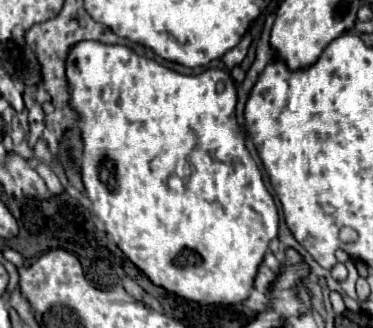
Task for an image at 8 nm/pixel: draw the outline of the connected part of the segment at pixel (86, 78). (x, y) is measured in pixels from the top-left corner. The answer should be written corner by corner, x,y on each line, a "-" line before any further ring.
78,42
66,60
66,76
70,82
70,94
72,94
72,106
80,112
84,126
82,126
82,138
84,138
84,156
82,156
82,182
86,188
86,196
92,202
94,212
106,226
108,238
126,254
126,258
144,272
152,284
198,304
238,304
244,302
252,288
254,278
260,266
260,260
268,252
268,244
272,238
278,236
278,210
276,204
266,190
260,170
256,162
252,160
244,136
240,132
238,120
236,120
236,88
230,74
224,70
206,70
198,76
186,76
178,74
154,60
148,60
144,56
138,56
134,50
126,46
110,46
100,42

